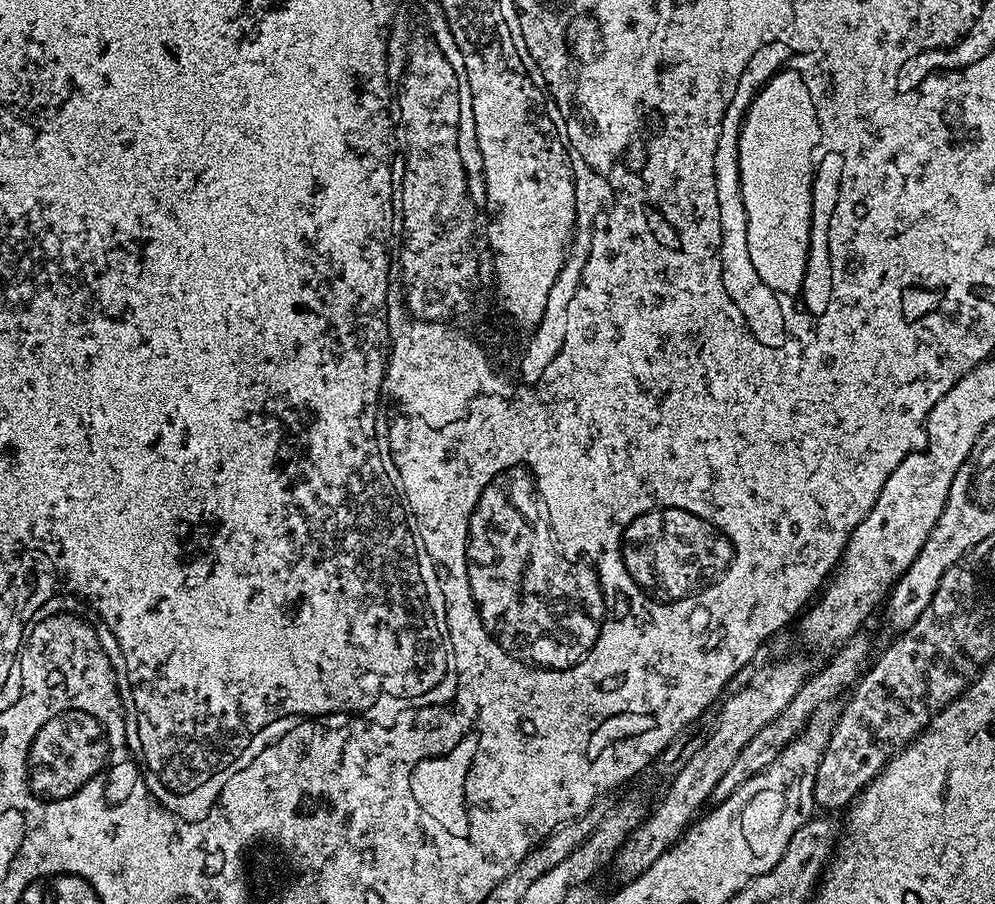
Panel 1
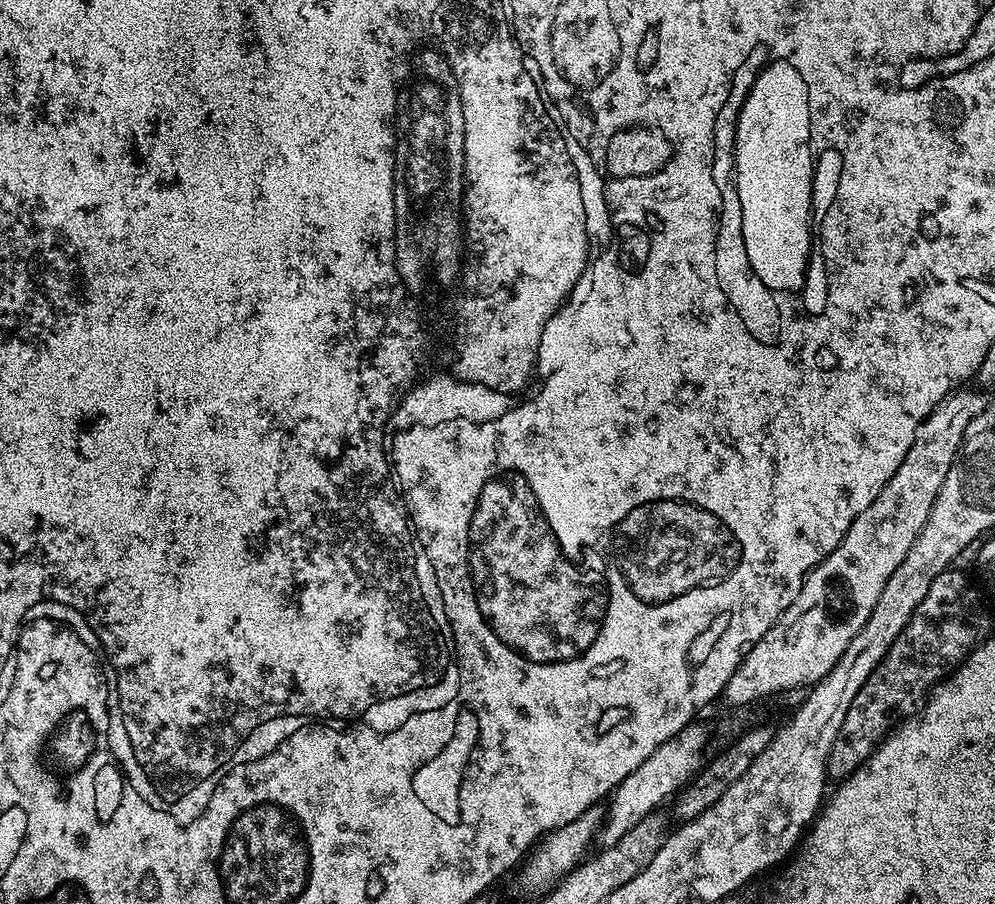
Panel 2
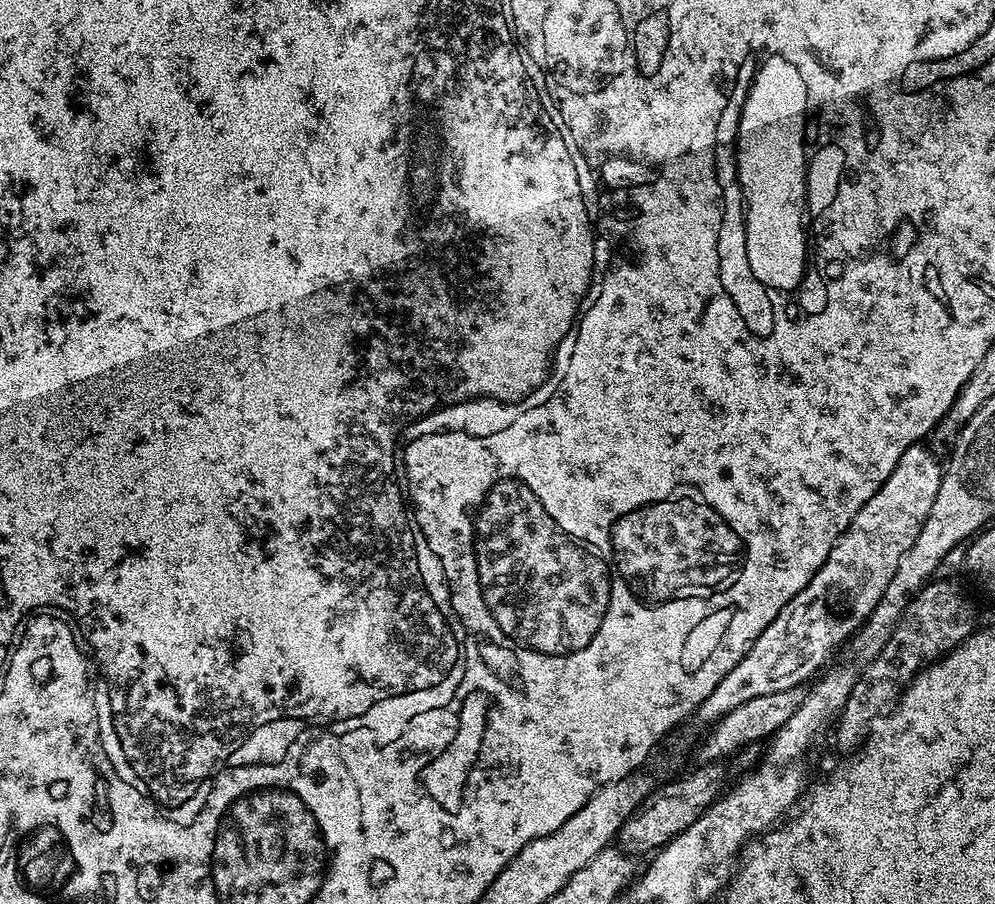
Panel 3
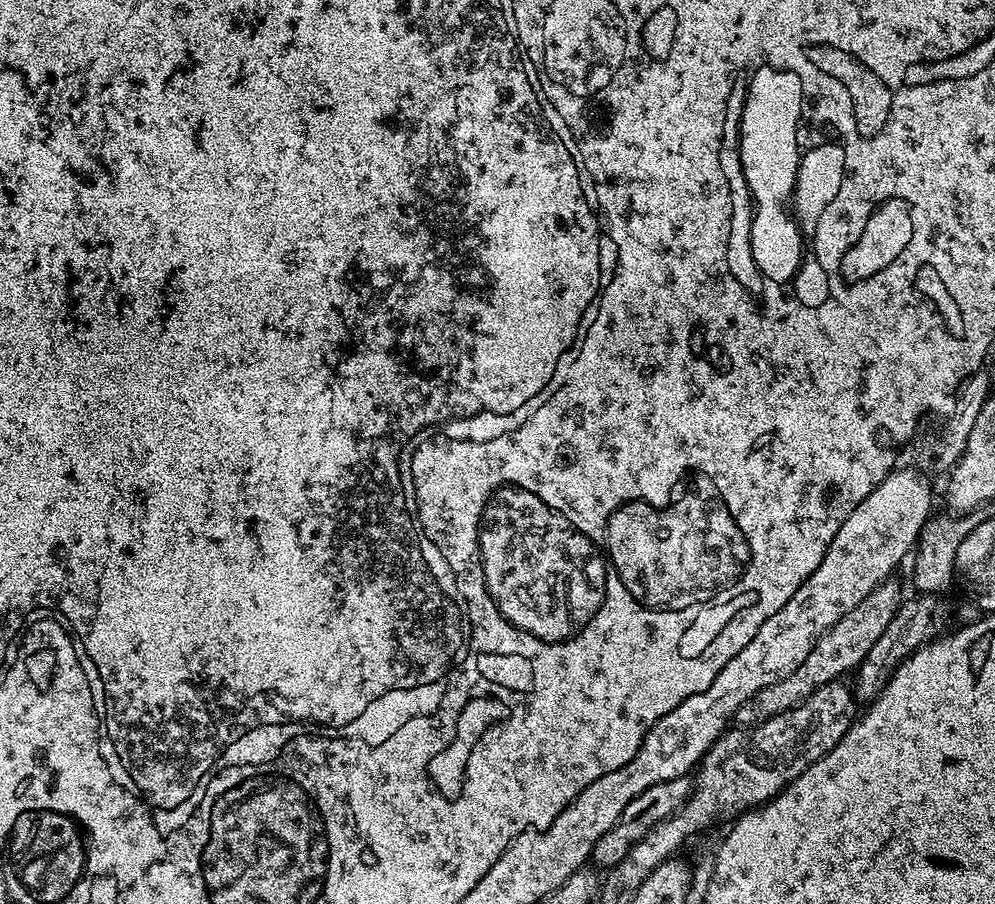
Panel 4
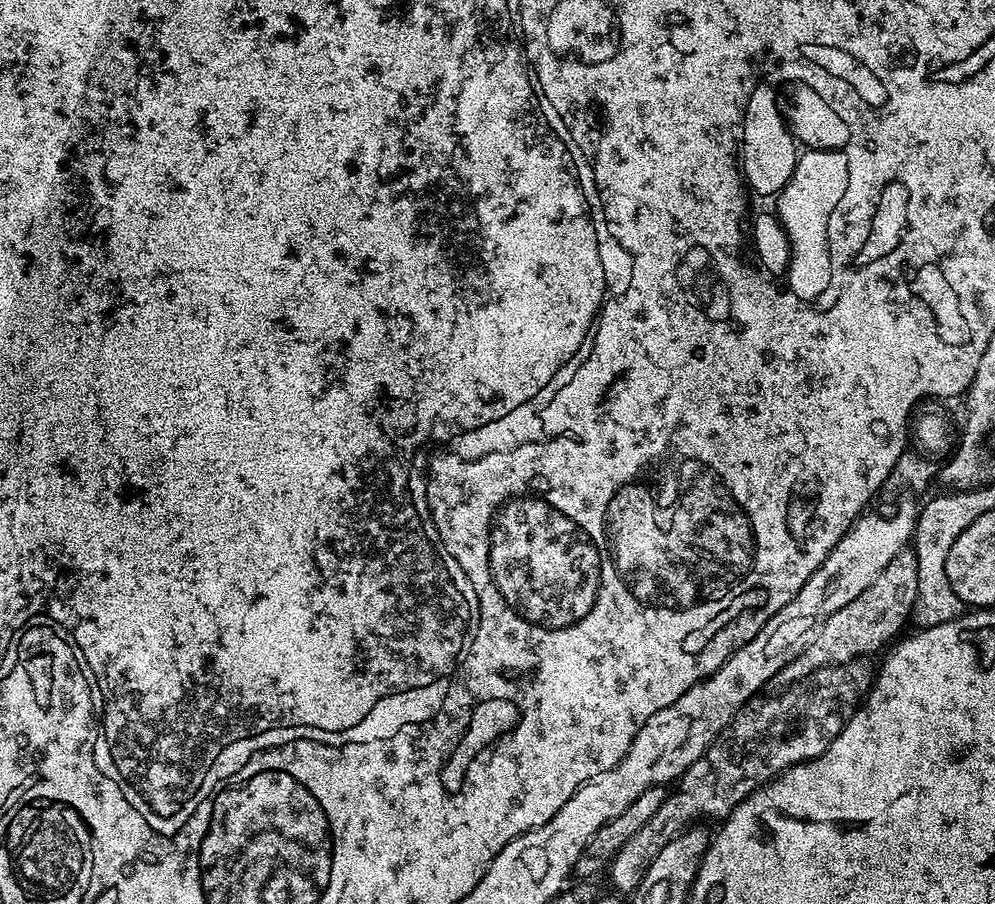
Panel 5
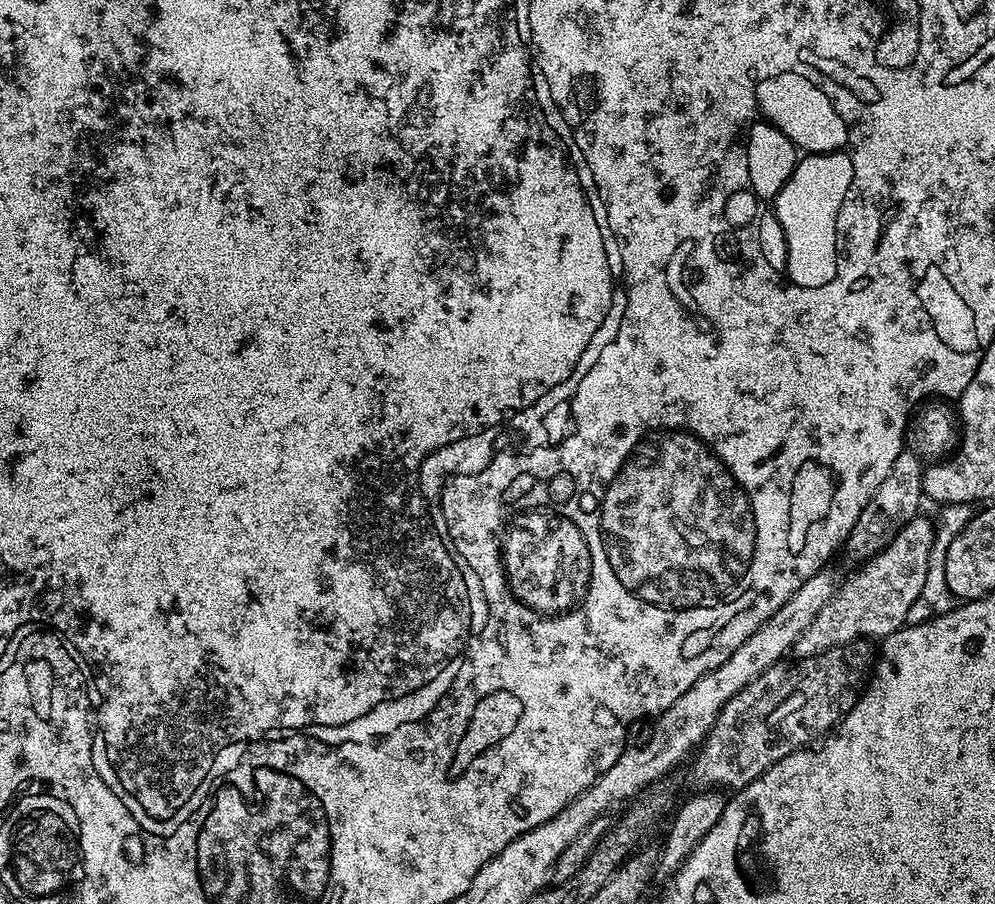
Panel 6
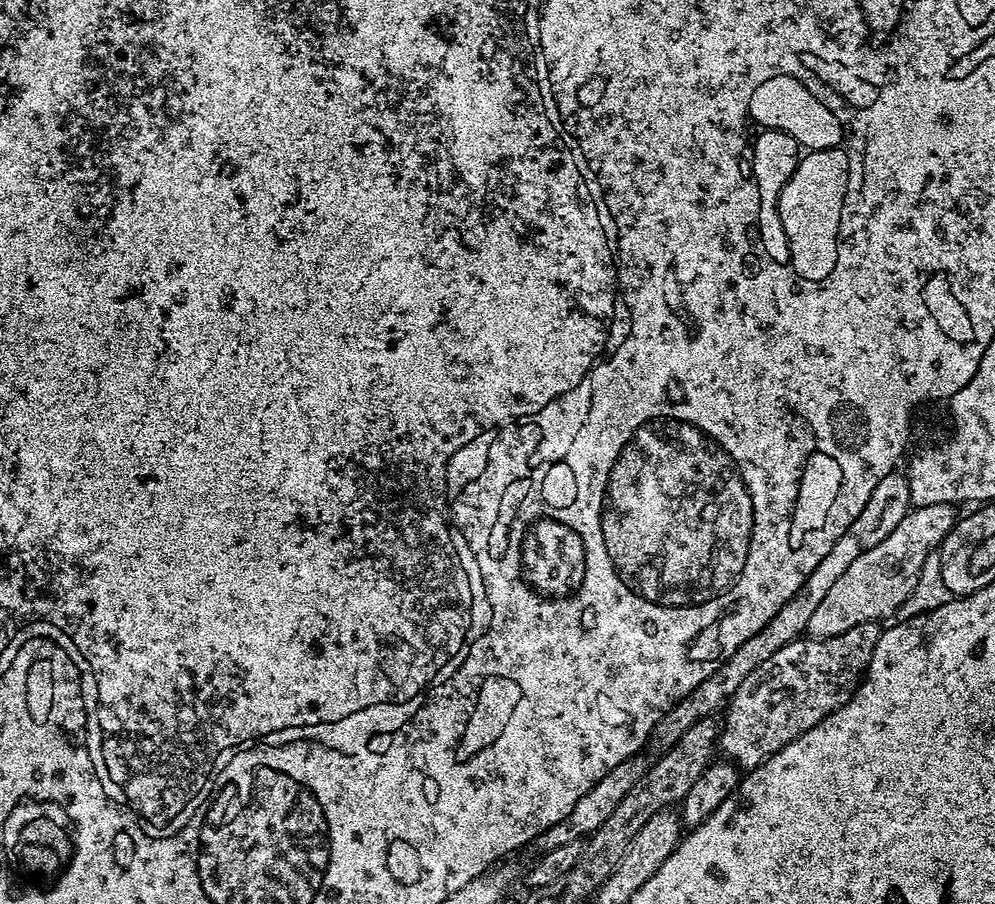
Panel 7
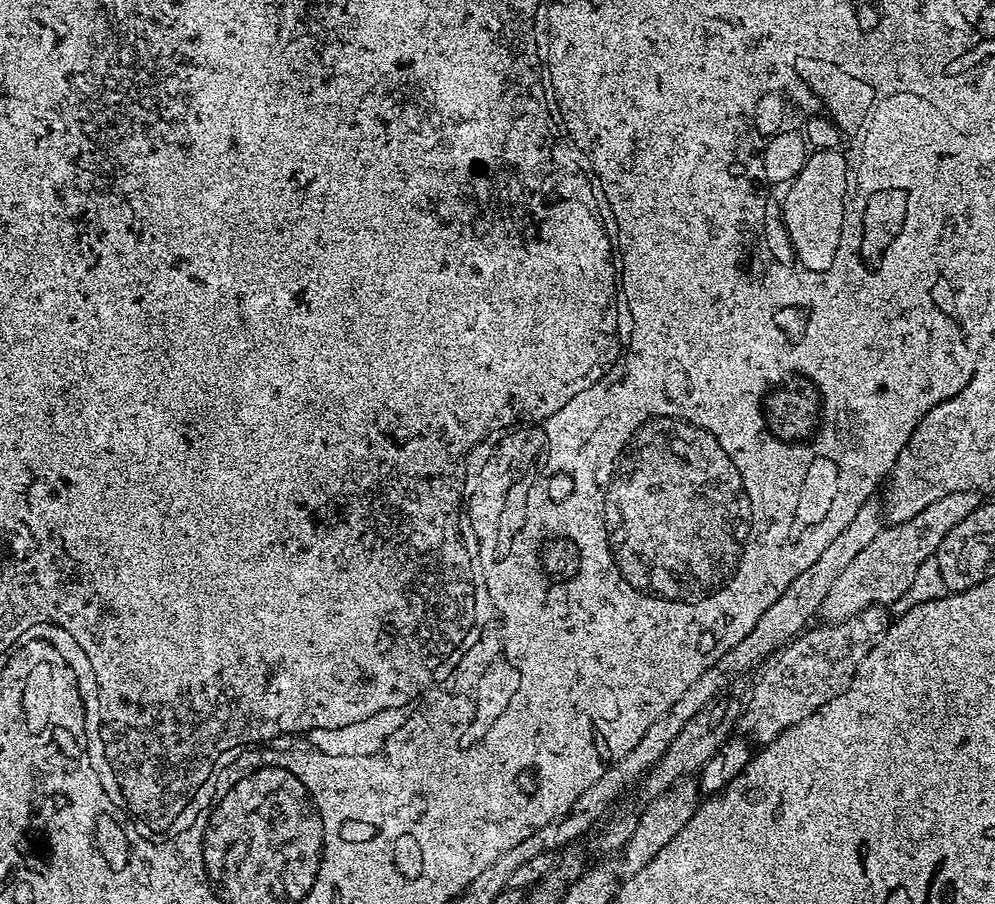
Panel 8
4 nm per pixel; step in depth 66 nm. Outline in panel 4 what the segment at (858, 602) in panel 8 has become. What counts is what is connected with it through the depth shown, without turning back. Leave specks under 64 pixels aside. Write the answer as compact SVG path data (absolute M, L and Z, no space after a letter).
M889 578L878 585L854 610L850 610L850 614L846 614L846 618L842 618L834 627L820 635L810 654L806 654L806 662L802 662L802 666L798 666L794 674L790 674L785 680L779 680L777 684L758 690L746 702L742 702L734 717L735 723L740 726L755 726L763 720L788 712L796 705L803 704L823 684L847 677L848 671L851 673L859 669L866 654L870 654L870 646L874 646L874 642L882 638L882 630L890 626L890 618L894 618L894 614L900 609L902 595L900 596L900 588L894 581L895 579Z

